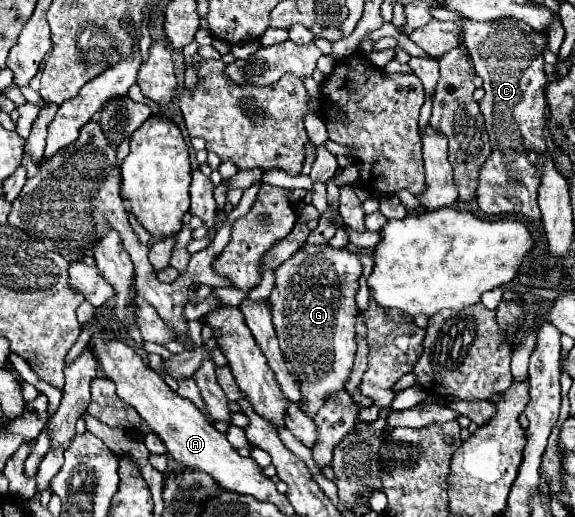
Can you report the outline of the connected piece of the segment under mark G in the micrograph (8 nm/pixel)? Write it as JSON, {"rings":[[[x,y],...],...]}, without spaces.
{"rings":[[[305,244],[275,270],[275,276],[275,286],[269,296],[273,326],[283,354],[299,376],[299,388],[303,392],[303,404],[299,408],[315,418],[315,412],[329,396],[345,390],[351,376],[357,348],[355,290],[361,276],[361,262],[355,254],[335,250],[329,244]]]}

